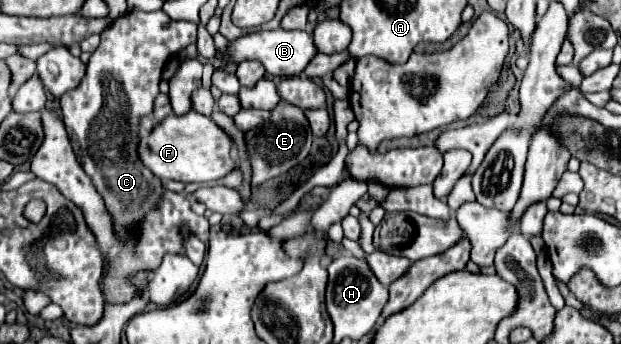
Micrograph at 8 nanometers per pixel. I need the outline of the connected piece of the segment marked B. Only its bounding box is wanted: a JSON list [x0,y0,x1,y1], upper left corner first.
[214,29,318,77]

